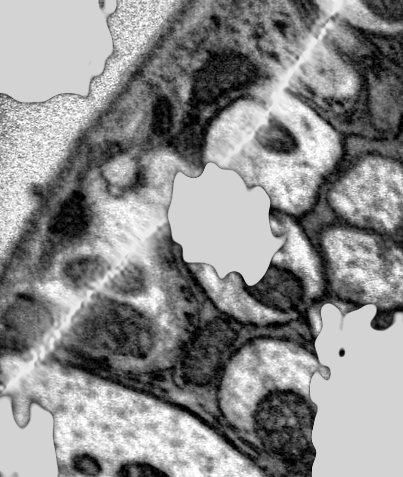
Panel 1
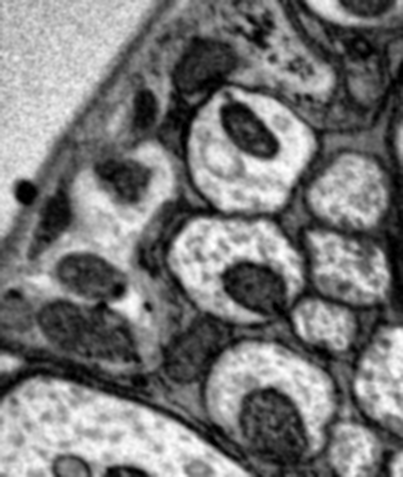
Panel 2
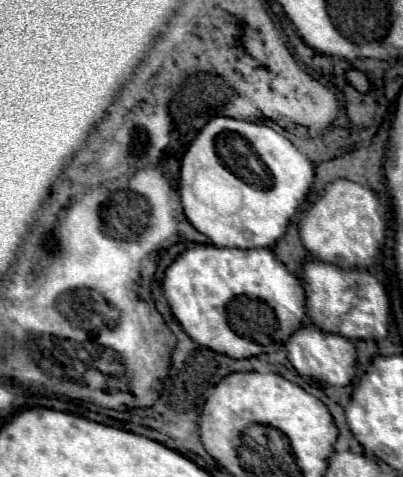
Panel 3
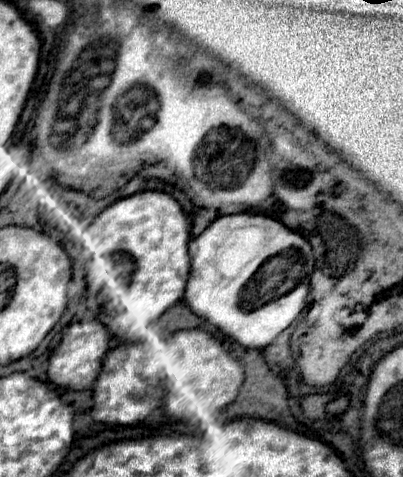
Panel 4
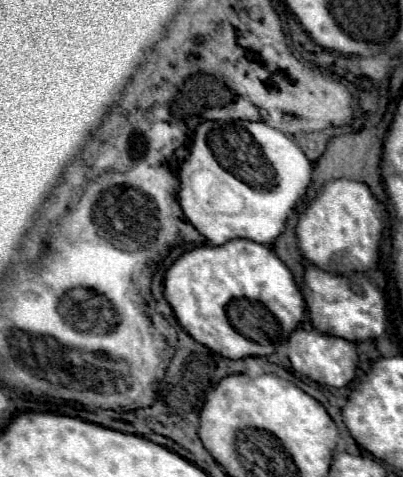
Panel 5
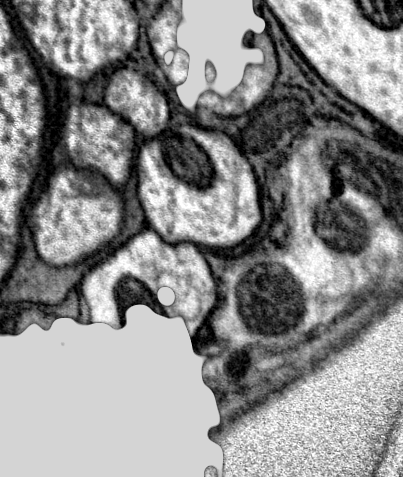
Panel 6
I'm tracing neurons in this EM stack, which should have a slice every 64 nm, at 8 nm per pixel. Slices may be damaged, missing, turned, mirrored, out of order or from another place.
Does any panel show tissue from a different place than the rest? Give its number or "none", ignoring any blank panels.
none

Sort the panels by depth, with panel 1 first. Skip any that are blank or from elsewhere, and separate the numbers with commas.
1, 2, 3, 4, 5, 6

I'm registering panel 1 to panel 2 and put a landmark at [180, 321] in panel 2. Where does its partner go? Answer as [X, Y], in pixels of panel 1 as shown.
[198, 318]

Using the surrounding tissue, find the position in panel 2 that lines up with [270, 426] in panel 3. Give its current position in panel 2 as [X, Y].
[273, 395]

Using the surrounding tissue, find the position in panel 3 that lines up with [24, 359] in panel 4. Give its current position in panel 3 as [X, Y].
[331, 411]

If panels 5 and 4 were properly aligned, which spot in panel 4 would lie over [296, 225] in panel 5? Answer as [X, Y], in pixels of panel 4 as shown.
[201, 327]

